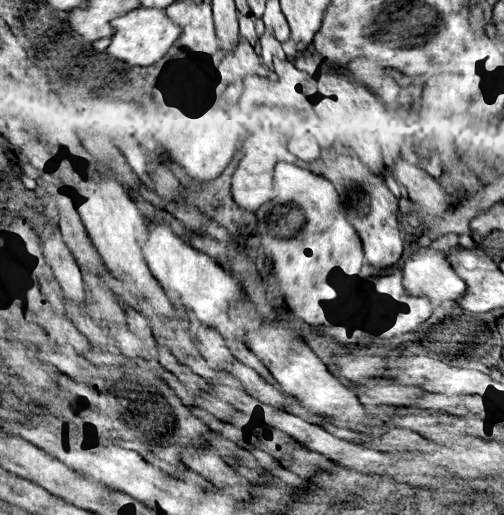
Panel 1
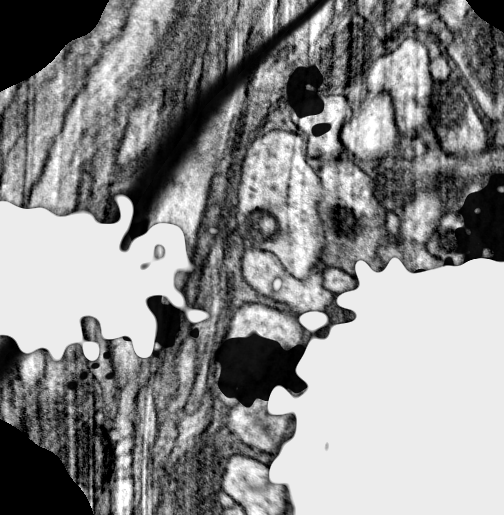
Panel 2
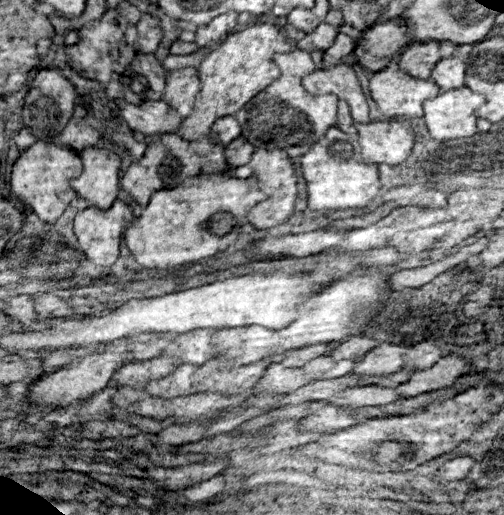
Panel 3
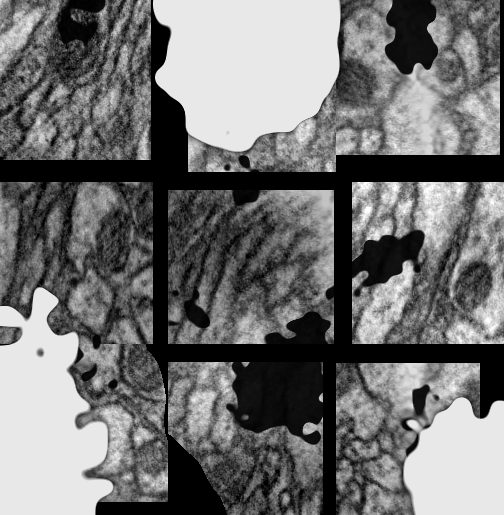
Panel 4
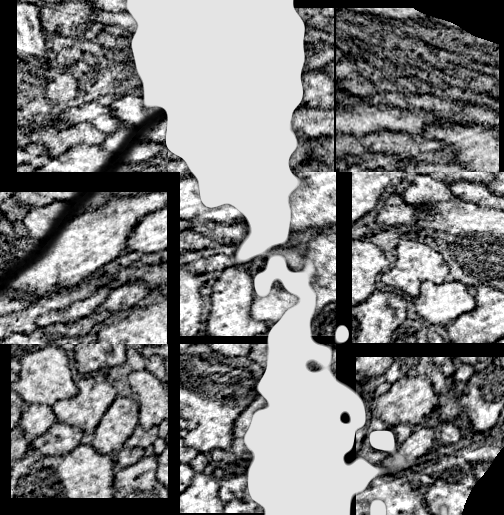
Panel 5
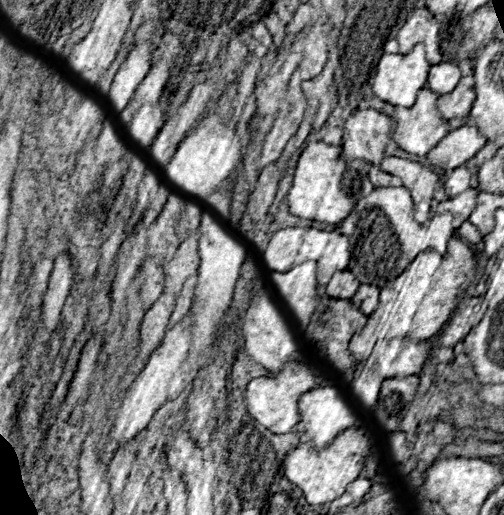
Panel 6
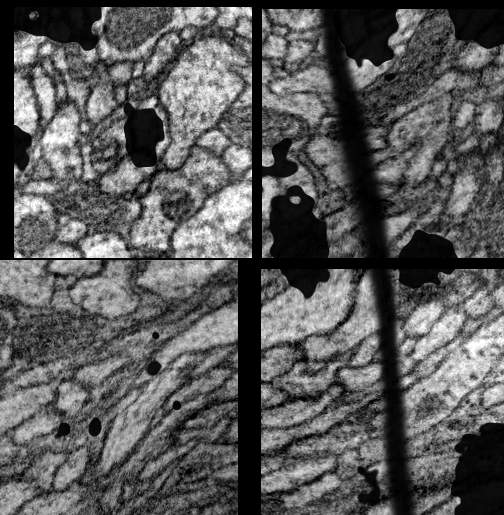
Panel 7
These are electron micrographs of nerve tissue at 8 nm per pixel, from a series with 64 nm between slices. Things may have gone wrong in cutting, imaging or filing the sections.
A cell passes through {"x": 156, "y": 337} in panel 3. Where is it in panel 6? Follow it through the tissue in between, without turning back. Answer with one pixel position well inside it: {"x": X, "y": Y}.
{"x": 182, "y": 304}

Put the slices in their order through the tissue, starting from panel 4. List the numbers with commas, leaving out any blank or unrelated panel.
4, 5, 1, 2, 6, 7, 3

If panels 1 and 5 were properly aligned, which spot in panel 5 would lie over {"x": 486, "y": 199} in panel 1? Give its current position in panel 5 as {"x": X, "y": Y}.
{"x": 463, "y": 432}

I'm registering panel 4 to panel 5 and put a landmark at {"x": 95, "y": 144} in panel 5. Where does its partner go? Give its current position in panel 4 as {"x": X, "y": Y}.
{"x": 194, "y": 384}

